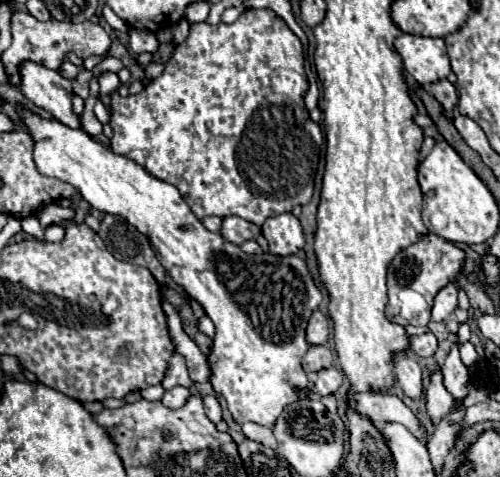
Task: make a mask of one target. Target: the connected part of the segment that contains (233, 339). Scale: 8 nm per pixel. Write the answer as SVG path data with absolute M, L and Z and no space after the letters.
M23 109L23 123L33 137L33 159L41 175L71 183L75 189L79 189L89 205L103 213L119 215L131 221L131 225L147 235L165 271L189 293L191 299L195 299L205 309L205 313L215 323L213 349L209 353L213 389L225 397L229 411L237 423L253 421L271 427L275 417L279 417L283 411L283 405L299 399L295 389L307 387L307 373L301 367L301 359L309 349L305 341L305 327L311 313L321 303L321 293L315 287L305 261L297 255L281 257L273 253L243 253L239 245L229 243L221 233L205 229L205 225L195 217L195 213L187 207L181 193L173 185L151 177L141 165L135 165L135 161L105 149L83 129L71 129L57 119L43 119L29 109Z

